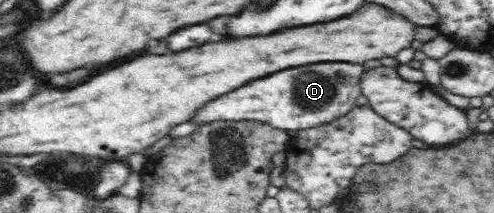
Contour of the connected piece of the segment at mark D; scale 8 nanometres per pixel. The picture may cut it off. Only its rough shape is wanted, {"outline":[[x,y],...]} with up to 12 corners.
{"outline":[[361,65],[271,73],[191,115],[286,132],[349,113]]}

